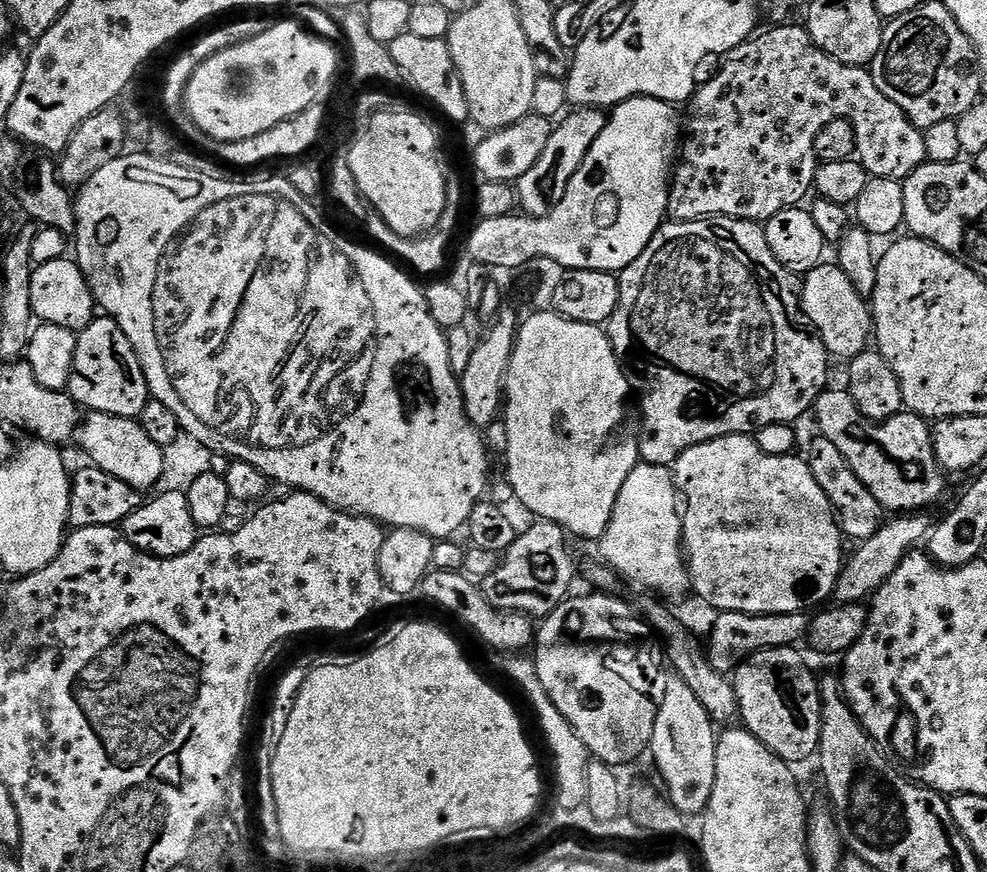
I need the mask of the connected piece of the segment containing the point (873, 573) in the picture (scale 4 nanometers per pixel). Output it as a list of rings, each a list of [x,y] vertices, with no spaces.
[[[900,514],[889,519],[868,540],[863,541],[856,551],[847,557],[846,563],[840,569],[840,577],[834,593],[835,603],[858,604],[867,601],[886,582],[902,562],[907,552],[913,551],[916,544],[925,539],[930,531],[930,523],[924,514]]]

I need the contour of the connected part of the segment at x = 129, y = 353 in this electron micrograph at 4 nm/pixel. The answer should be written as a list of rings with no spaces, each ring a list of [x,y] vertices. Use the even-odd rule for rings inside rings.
[[[97,318],[78,333],[74,366],[66,391],[81,409],[88,412],[121,416],[127,420],[142,414],[150,398],[148,383],[136,351],[115,320]]]

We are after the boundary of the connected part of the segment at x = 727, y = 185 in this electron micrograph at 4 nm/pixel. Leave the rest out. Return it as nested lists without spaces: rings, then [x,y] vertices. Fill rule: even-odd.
[[[784,24],[781,28],[772,28],[769,32],[761,31],[753,35],[752,39],[747,40],[742,46],[738,46],[733,52],[729,52],[724,64],[720,68],[720,73],[713,80],[708,80],[697,87],[696,93],[692,96],[687,105],[686,112],[686,131],[682,136],[682,147],[678,152],[678,163],[675,165],[670,187],[668,189],[668,216],[673,221],[681,220],[707,220],[709,216],[733,216],[735,220],[755,220],[757,222],[767,222],[774,214],[778,214],[787,208],[794,208],[805,203],[804,195],[814,188],[814,169],[818,161],[814,154],[814,138],[818,138],[818,130],[826,126],[826,122],[847,119],[854,126],[856,131],[856,156],[861,164],[864,165],[869,177],[890,178],[903,182],[918,166],[922,166],[928,160],[926,154],[926,142],[924,133],[921,129],[913,126],[910,118],[902,110],[902,106],[897,106],[895,102],[890,102],[882,90],[874,82],[871,71],[867,67],[859,68],[838,62],[830,54],[826,54],[808,35],[807,27],[796,24]]]

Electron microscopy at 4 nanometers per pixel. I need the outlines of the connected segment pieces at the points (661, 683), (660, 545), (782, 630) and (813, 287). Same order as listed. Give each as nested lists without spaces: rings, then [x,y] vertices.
[[[616,594],[592,595],[596,596],[573,595],[571,598],[561,602],[550,615],[543,617],[541,624],[544,625],[542,625],[541,628],[539,625],[538,631],[534,636],[536,676],[542,682],[542,686],[550,698],[550,702],[554,702],[558,714],[562,714],[562,718],[566,718],[566,722],[570,722],[574,734],[578,734],[578,738],[582,738],[589,757],[595,758],[604,764],[619,766],[618,764],[628,764],[631,760],[638,759],[643,752],[645,755],[645,753],[649,751],[652,743],[652,735],[654,734],[654,722],[658,718],[658,706],[662,702],[662,690],[666,690],[666,682],[664,681],[666,672],[665,669],[660,669],[660,664],[656,661],[658,644],[654,639],[654,633],[652,629],[648,627],[647,623],[638,615],[637,609],[633,607],[633,605],[632,609],[626,601],[619,600],[619,595]]]
[[[643,462],[636,465],[634,470],[630,470],[630,478],[626,478],[626,482],[622,482],[622,490],[618,490],[618,502],[614,502],[614,514],[610,514],[610,526],[606,526],[603,536],[598,541],[600,552],[605,556],[607,567],[613,568],[621,577],[624,576],[628,580],[637,580],[640,584],[645,584],[648,588],[653,588],[661,597],[664,596],[680,596],[690,588],[688,579],[688,569],[684,558],[684,521],[682,519],[682,501],[676,491],[676,478],[672,475],[671,467],[663,468],[662,466],[654,466],[653,464],[645,464]]]
[[[721,612],[715,617],[717,620],[712,624],[712,633],[706,636],[706,651],[708,653],[708,661],[714,666],[714,670],[723,672],[725,674],[731,673],[733,670],[739,668],[740,663],[748,659],[756,652],[761,652],[767,648],[790,648],[799,645],[799,640],[803,641],[808,635],[808,625],[810,623],[809,617],[804,612],[795,612],[794,614],[746,614],[745,612]]]
[[[821,262],[806,273],[802,280],[802,303],[806,318],[810,318],[816,327],[816,333],[822,338],[829,357],[836,359],[837,356],[843,362],[851,362],[869,347],[874,336],[869,301],[854,290],[854,282],[850,282],[850,278],[846,278],[835,263]]]

